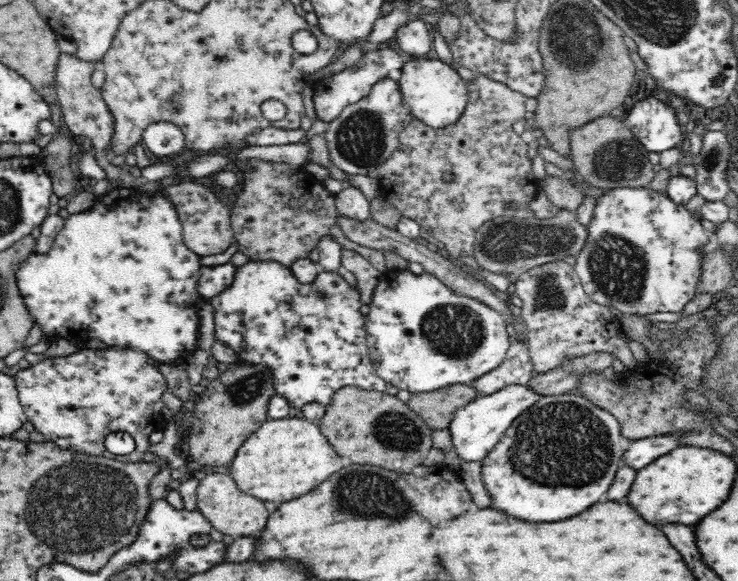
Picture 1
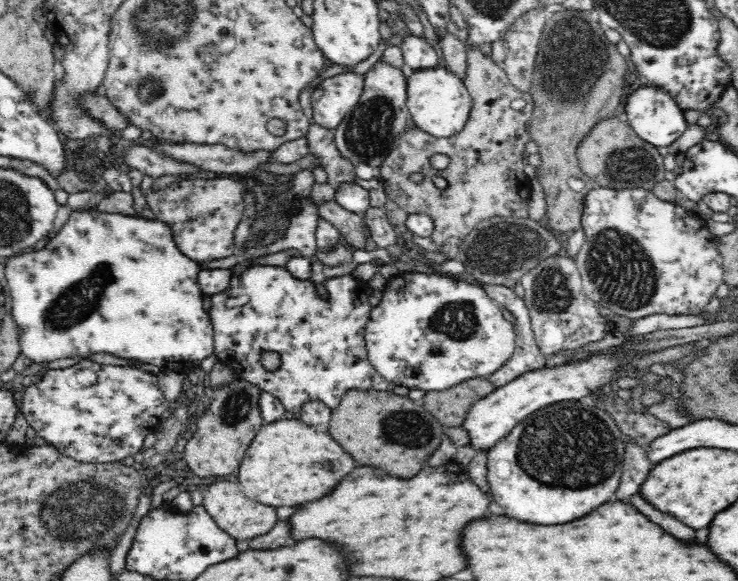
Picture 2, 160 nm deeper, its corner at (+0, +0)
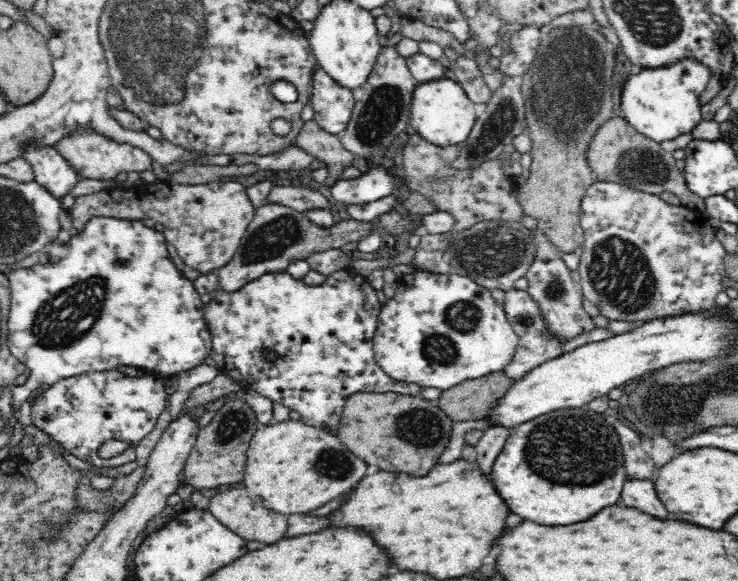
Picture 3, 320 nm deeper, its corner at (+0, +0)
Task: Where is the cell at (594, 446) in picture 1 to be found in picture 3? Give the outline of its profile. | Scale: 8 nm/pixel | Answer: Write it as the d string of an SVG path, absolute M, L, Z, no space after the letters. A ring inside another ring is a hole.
M587 406L552 411L513 427L506 446L492 466L490 478L514 514L536 524L566 526L588 520L602 508L618 502L626 480L622 445L612 424L605 423L604 413L590 411Z

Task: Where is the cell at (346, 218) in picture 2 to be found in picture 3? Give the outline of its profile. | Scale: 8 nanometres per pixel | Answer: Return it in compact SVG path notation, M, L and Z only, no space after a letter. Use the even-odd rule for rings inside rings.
M276 186L268 192L265 204L284 205L304 214L312 208L330 208L328 200L308 186Z

